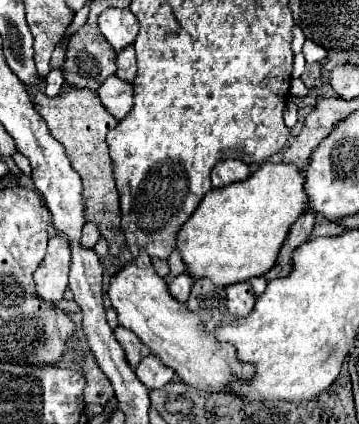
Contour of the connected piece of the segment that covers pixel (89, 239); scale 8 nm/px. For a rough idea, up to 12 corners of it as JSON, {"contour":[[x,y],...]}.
{"contour":[[85,223],[81,243],[93,249],[101,237],[97,223]]}

